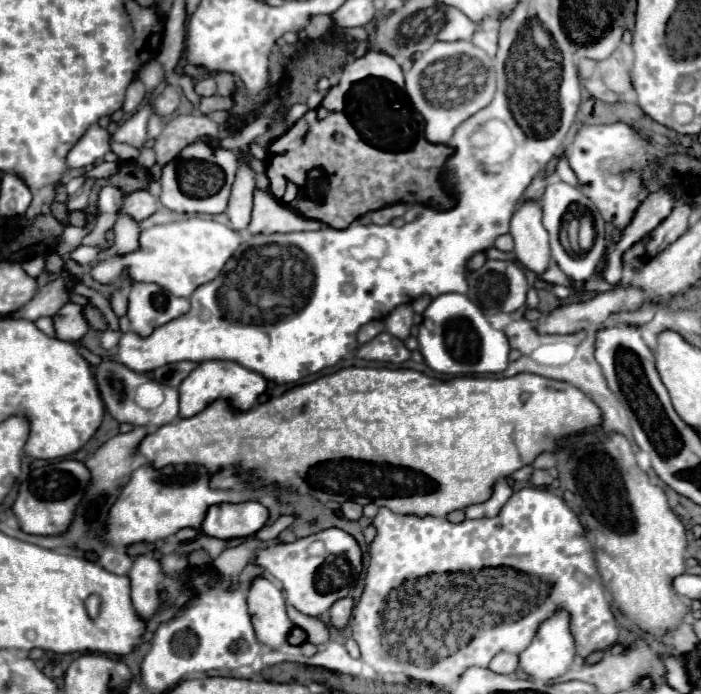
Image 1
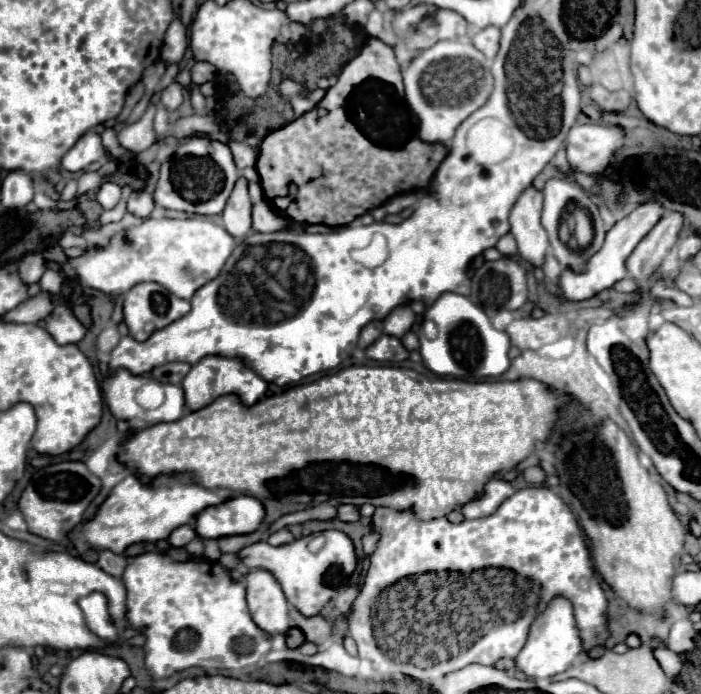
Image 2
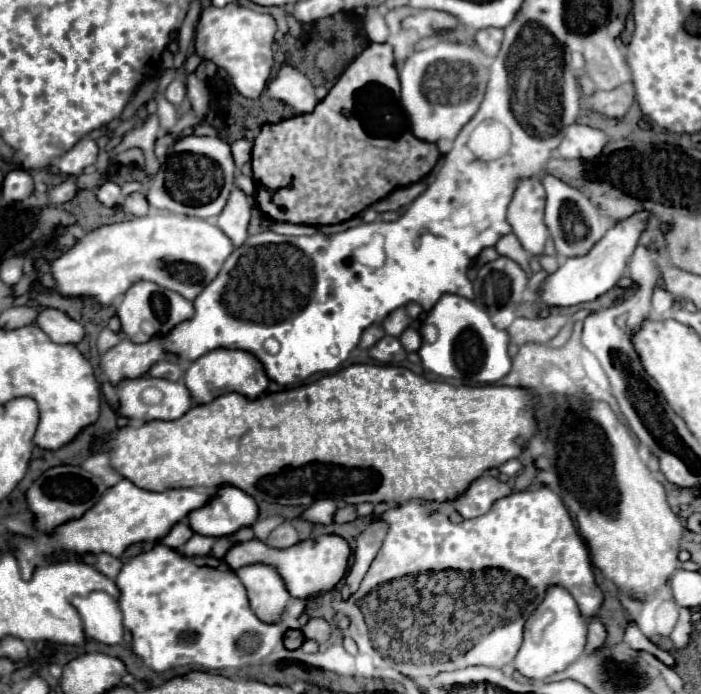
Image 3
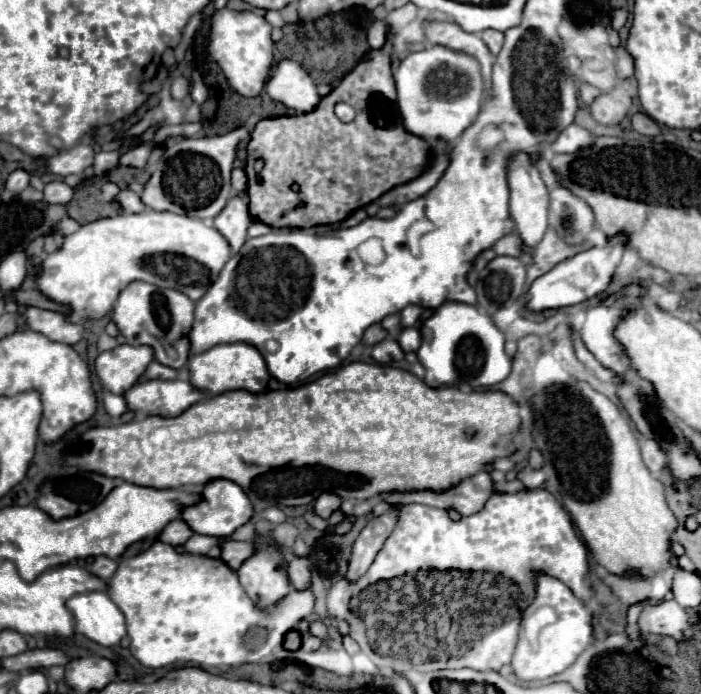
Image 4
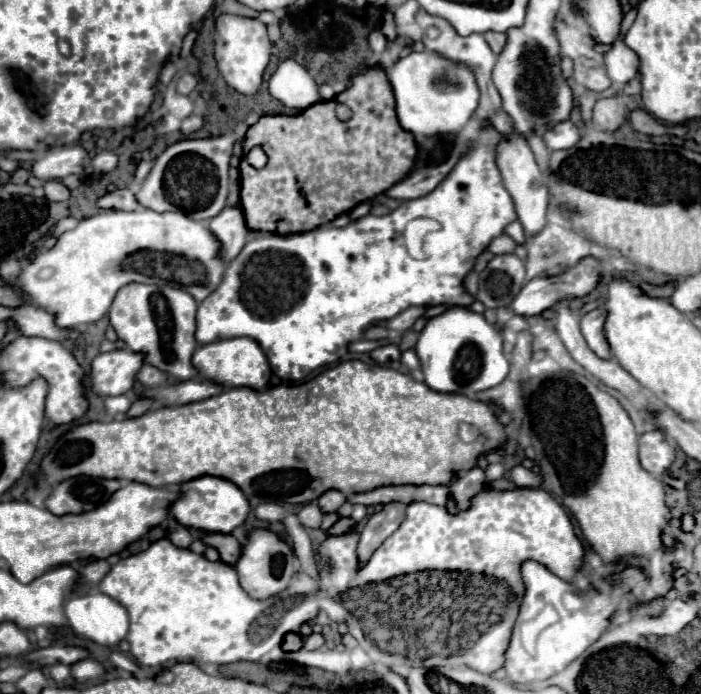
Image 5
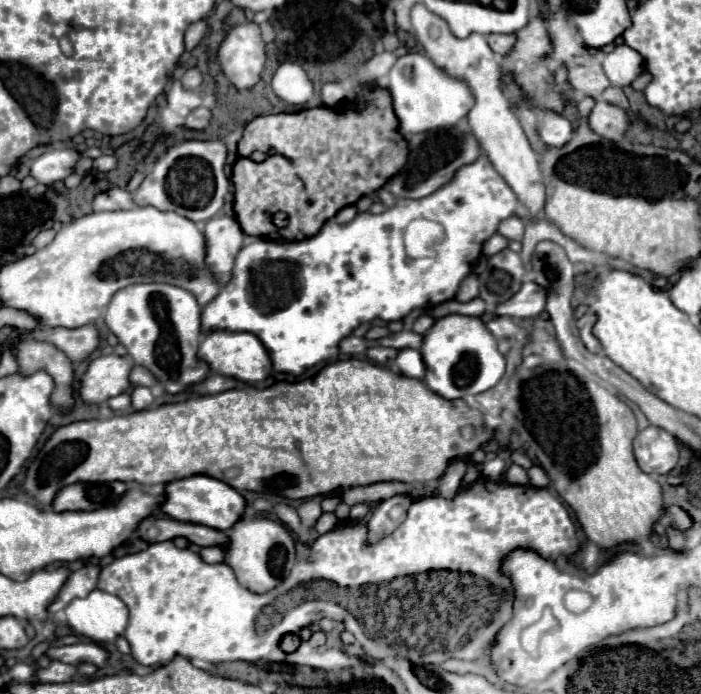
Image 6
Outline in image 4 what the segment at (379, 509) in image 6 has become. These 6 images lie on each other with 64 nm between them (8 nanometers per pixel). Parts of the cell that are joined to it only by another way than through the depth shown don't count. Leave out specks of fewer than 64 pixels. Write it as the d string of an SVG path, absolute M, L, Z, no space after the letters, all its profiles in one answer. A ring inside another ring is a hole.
M392 508L390 512L386 512L386 514L378 516L378 518L372 518L366 524L366 528L360 532L360 536L354 542L352 560L350 560L348 574L346 574L348 582L356 582L358 578L362 578L366 574L366 570L374 562L378 550L382 548L382 544L386 542L386 538L394 530L396 514L398 514L398 510Z

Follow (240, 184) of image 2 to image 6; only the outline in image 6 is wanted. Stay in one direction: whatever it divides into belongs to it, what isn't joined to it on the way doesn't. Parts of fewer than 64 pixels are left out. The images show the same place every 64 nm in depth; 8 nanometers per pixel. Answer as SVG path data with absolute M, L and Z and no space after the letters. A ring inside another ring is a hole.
M222 214L206 222L206 264L222 282L230 280L234 258L242 248L244 232L234 214Z

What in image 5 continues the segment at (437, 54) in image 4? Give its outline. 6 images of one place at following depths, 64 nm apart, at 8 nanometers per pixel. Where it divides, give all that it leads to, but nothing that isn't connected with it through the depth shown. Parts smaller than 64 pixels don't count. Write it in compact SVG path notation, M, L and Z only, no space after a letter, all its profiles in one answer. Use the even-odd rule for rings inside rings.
M412 52L400 58L390 70L388 80L396 94L396 112L400 126L416 136L436 136L436 134L458 134L474 110L478 108L480 90L474 72L438 52Z

